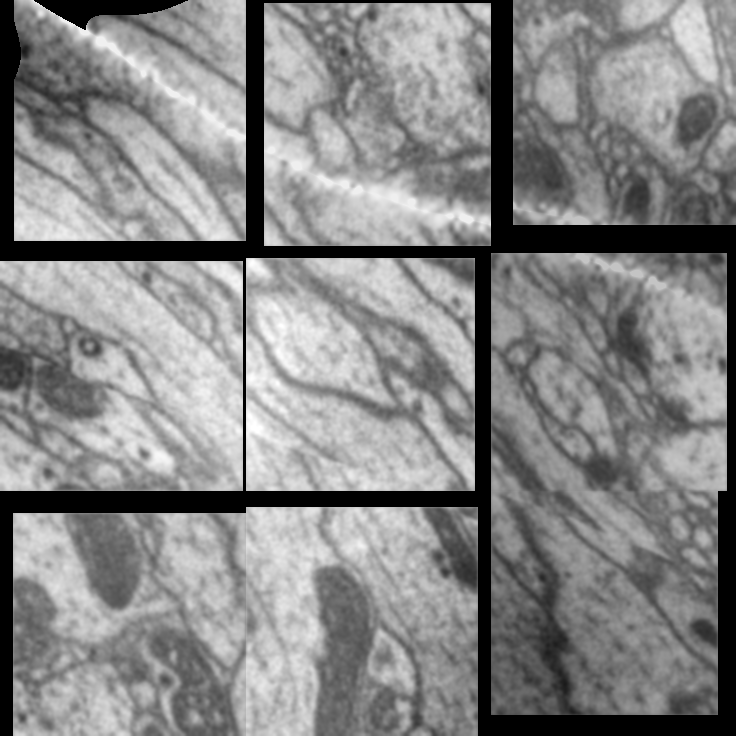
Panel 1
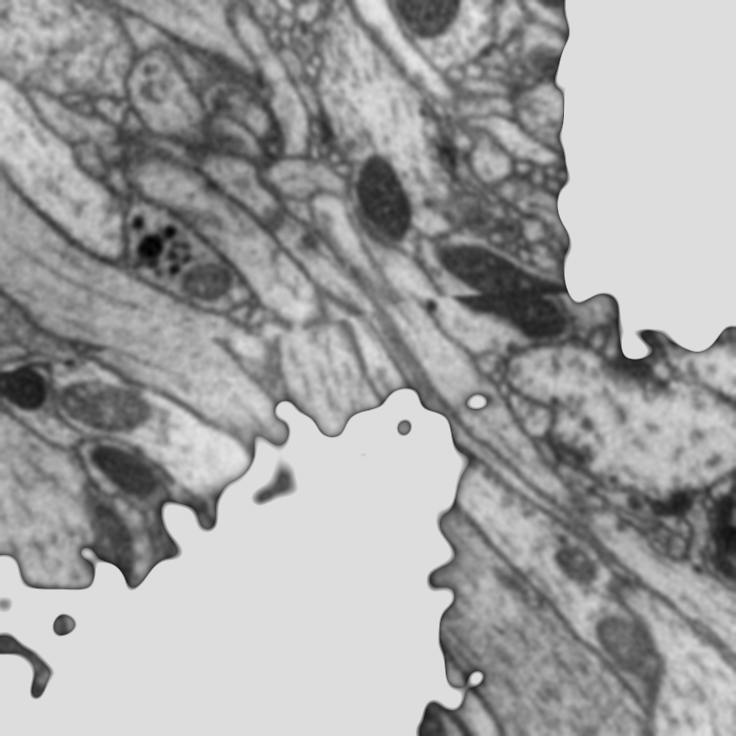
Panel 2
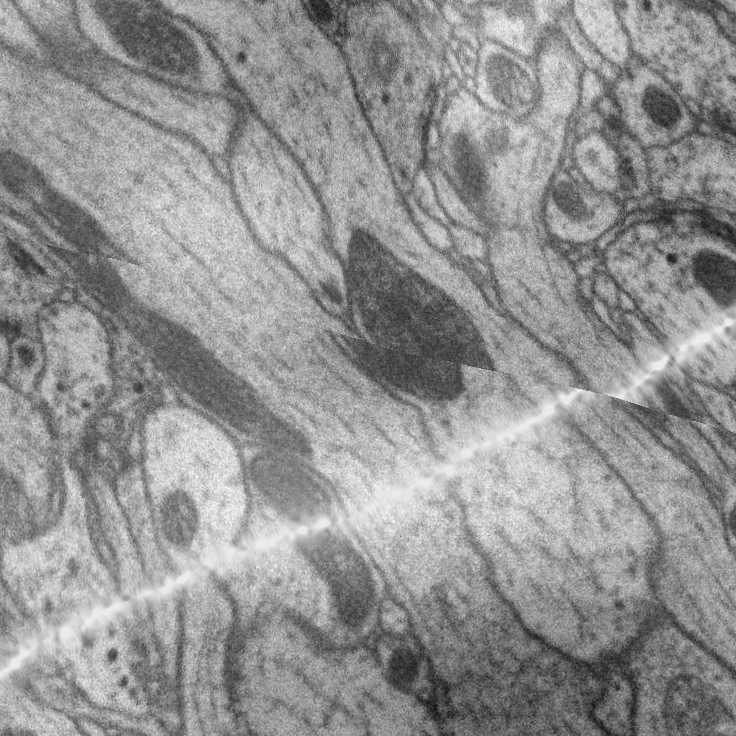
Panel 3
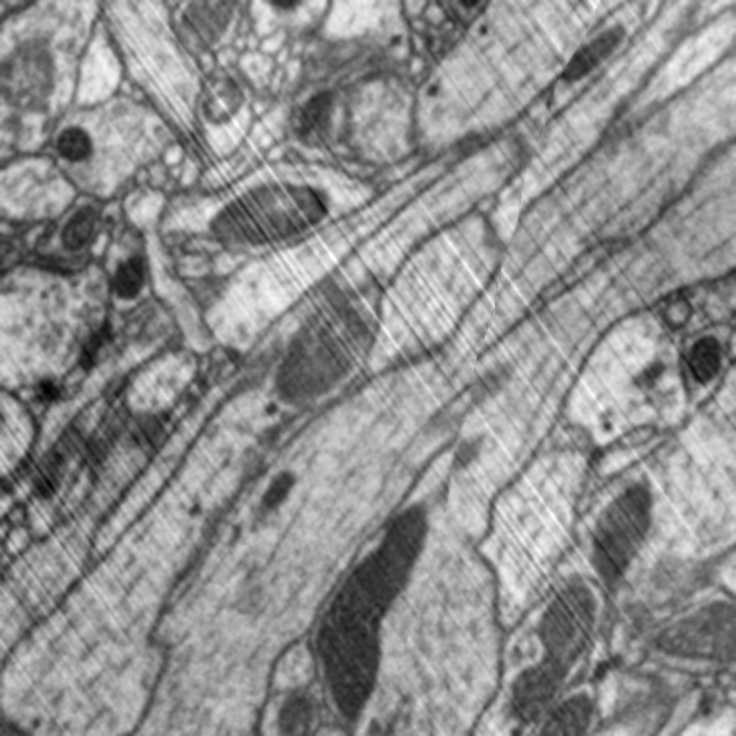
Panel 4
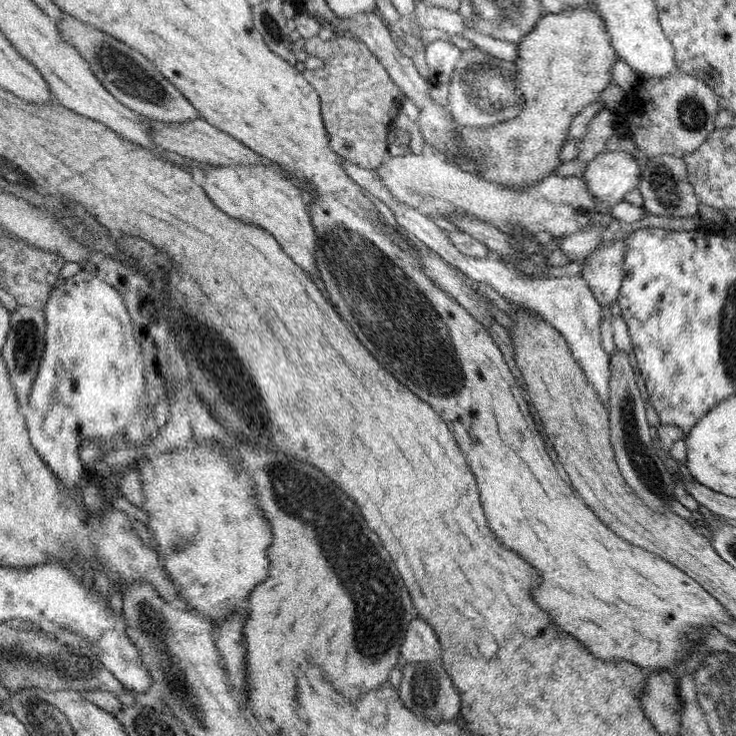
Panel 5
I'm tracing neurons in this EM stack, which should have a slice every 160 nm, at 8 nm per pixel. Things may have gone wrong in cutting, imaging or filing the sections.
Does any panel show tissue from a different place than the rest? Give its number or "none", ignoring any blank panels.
none

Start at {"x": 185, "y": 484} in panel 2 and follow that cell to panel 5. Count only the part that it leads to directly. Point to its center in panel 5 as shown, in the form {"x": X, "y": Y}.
{"x": 86, "y": 372}

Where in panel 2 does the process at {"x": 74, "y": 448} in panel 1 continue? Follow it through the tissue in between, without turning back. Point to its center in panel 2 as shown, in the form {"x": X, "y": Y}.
{"x": 19, "y": 384}

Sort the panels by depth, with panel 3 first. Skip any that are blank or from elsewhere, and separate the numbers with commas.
3, 5, 4, 1, 2

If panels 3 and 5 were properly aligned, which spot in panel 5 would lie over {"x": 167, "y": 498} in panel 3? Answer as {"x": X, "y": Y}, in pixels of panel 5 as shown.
{"x": 180, "y": 522}

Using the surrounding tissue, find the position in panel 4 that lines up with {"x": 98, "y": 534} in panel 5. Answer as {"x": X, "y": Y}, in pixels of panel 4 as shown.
{"x": 622, "y": 507}

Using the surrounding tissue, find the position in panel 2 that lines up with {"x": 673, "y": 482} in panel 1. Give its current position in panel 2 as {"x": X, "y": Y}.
{"x": 650, "y": 450}

